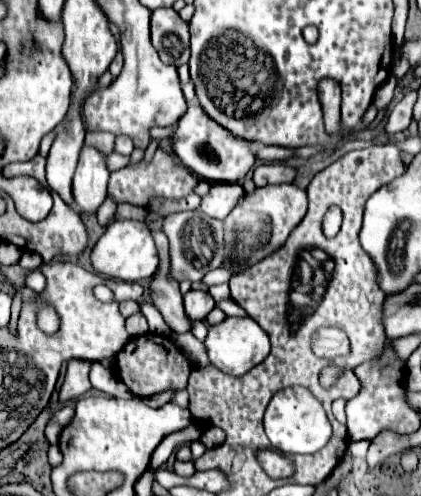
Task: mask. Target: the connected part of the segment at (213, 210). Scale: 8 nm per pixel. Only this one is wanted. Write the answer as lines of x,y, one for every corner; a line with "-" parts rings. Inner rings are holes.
212,182
210,192
202,198
200,210
210,218
224,220
242,196
244,188
238,182

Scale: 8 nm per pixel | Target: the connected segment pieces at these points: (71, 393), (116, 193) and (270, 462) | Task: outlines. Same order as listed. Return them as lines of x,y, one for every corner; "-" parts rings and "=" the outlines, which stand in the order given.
71,359
67,363
66,378
62,384
62,390
59,392
59,401
61,403
72,398
82,396
84,392
90,390
89,371
91,362
=
158,148
150,162
140,160
138,164
130,164
130,166
126,166
122,170
112,172
110,182
108,182
108,198
114,198
116,204
128,202
128,204
146,208
150,204
150,198
180,200
180,198
192,194
192,190
197,184
198,176
196,174
192,174
188,168
184,168
172,154
162,152
=
260,450
258,460
264,464
270,478
288,478
294,474
294,464
276,450

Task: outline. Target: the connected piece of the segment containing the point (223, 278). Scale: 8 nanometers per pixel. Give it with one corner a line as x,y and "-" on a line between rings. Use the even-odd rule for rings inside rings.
220,268
220,270
212,270
210,274
206,274
206,276
202,278
202,282
204,282
206,286
212,286
212,284
224,284
224,282
228,282
230,278
232,278
232,272
226,270
226,268

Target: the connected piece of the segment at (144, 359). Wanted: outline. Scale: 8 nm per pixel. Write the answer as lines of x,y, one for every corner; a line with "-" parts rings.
144,334
130,338
130,342
122,348
122,352
118,352
116,366
118,366
116,376
134,392
134,396
140,398
148,398
164,390
182,390
186,388
188,376
192,372
192,364
184,356
184,352
176,348
170,338
158,334

